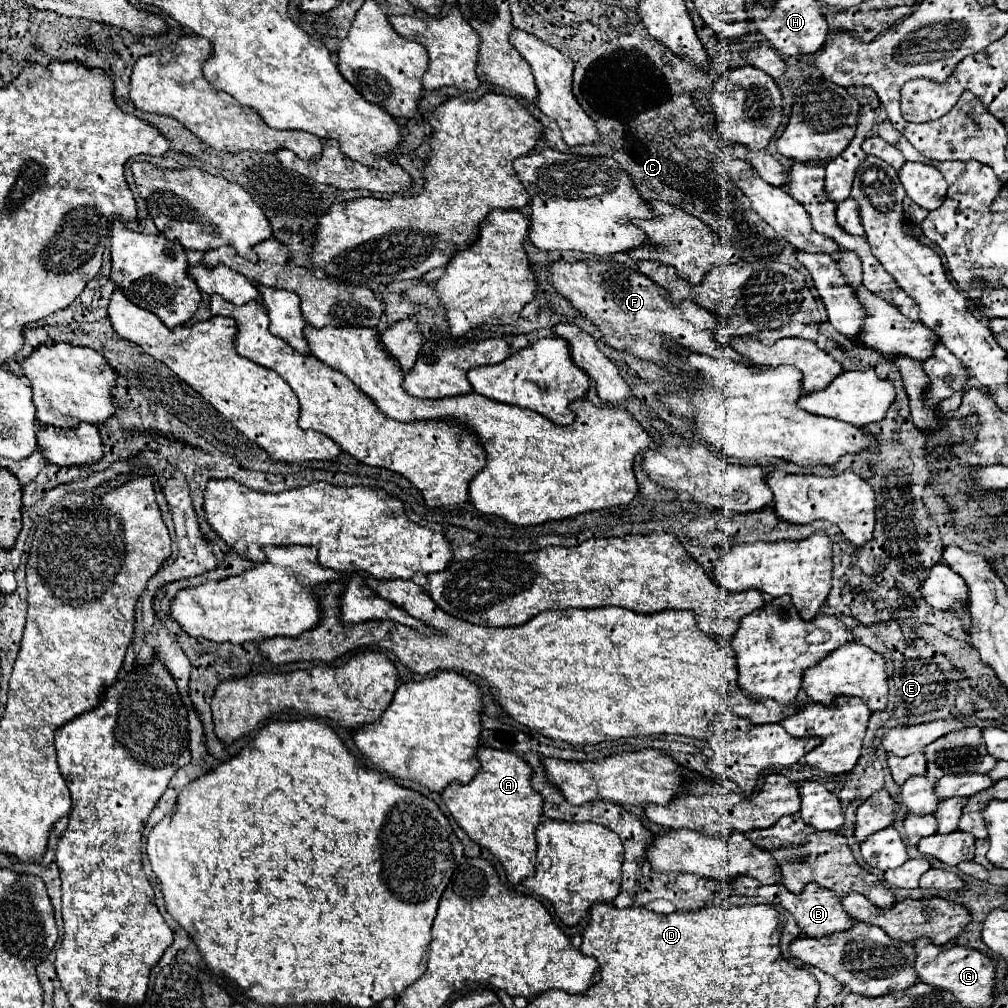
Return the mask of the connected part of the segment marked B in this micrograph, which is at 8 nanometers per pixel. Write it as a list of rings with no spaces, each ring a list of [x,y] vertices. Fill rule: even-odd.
[[[736,877],[736,881],[732,881],[734,893],[736,895],[746,895],[746,897],[762,897],[764,903],[770,905],[780,905],[786,911],[790,911],[798,923],[798,927],[802,929],[804,935],[808,937],[824,937],[836,931],[844,931],[852,927],[852,917],[842,909],[840,905],[840,897],[834,891],[828,891],[816,883],[808,883],[804,887],[802,893],[790,893],[784,885],[760,885],[756,879],[750,877]]]

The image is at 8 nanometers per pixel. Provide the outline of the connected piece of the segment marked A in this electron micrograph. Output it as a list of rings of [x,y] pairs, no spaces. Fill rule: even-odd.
[[[492,747],[478,749],[480,771],[472,783],[450,783],[442,791],[450,815],[466,831],[466,835],[488,849],[506,871],[512,885],[534,875],[536,865],[536,837],[534,829],[542,819],[542,797],[530,787],[530,765],[510,751],[498,751]]]

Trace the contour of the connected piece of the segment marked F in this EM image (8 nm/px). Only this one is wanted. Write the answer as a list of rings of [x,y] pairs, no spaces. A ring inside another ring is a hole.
[[[556,261],[550,265],[548,271],[548,281],[552,283],[552,289],[562,295],[566,301],[570,301],[574,305],[574,309],[578,309],[592,325],[602,327],[606,331],[602,331],[606,343],[614,349],[620,351],[628,351],[640,359],[652,361],[652,363],[662,363],[662,365],[670,365],[676,369],[682,369],[684,365],[674,359],[672,355],[666,353],[664,345],[662,345],[662,337],[666,335],[672,341],[676,341],[678,345],[694,351],[694,353],[702,353],[708,357],[722,357],[722,359],[740,359],[742,363],[754,365],[750,359],[742,357],[740,353],[736,353],[734,349],[730,349],[730,345],[726,343],[718,343],[716,335],[714,335],[714,327],[718,323],[718,319],[702,309],[700,305],[696,305],[694,301],[678,301],[674,303],[668,293],[660,291],[656,287],[654,281],[650,281],[648,277],[640,275],[636,269],[624,265],[624,263],[616,263],[616,261]],[[636,337],[636,345],[628,345],[632,339]]]

